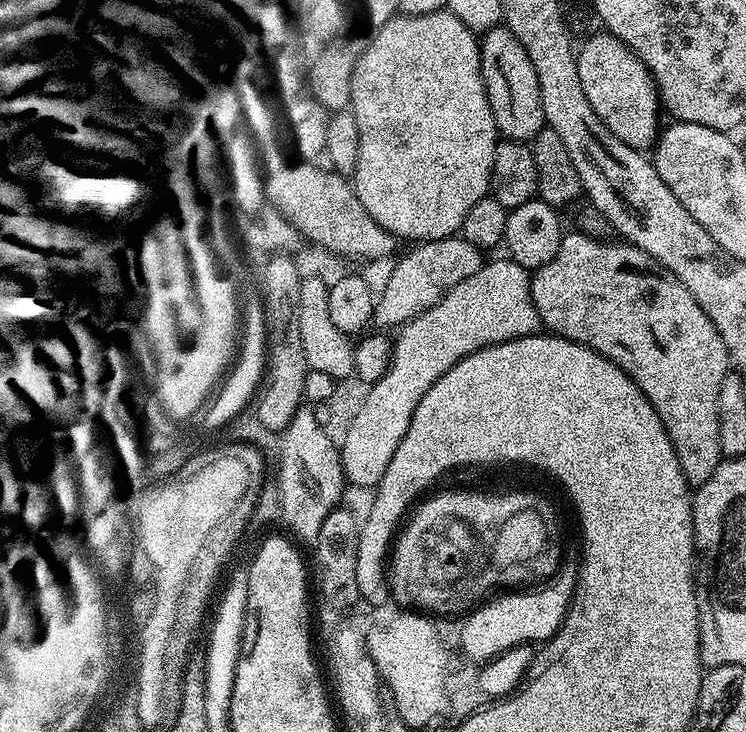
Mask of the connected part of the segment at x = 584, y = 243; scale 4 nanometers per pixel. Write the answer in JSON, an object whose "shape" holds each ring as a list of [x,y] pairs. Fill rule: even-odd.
{"shape":[[[572,230],[569,236],[567,233],[561,239],[558,246],[558,254],[554,258],[550,258],[550,262],[546,266],[542,266],[531,273],[532,301],[540,312],[540,323],[549,333],[564,336],[567,340],[573,340],[575,344],[584,344],[590,350],[602,354],[610,362],[617,364],[636,383],[638,390],[642,390],[642,394],[650,402],[650,406],[654,406],[658,418],[662,418],[662,426],[674,446],[674,454],[678,454],[678,462],[682,464],[682,474],[686,478],[686,482],[690,486],[702,485],[706,482],[706,478],[710,478],[710,474],[714,474],[716,465],[722,459],[716,399],[726,375],[724,367],[729,367],[730,364],[728,353],[724,350],[722,338],[716,335],[714,322],[710,322],[708,315],[701,312],[698,302],[694,302],[690,290],[684,288],[682,282],[678,282],[678,278],[674,274],[667,272],[661,264],[656,263],[654,258],[646,256],[641,248],[633,248],[631,246],[623,246],[624,248],[608,247],[612,246],[606,246],[605,241],[582,238],[580,232],[576,230]]]}

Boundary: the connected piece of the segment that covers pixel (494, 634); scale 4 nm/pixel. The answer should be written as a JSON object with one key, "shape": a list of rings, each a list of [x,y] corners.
{"shape":[[[565,555],[560,561],[554,579],[537,587],[540,588],[537,592],[512,590],[509,591],[512,592],[509,596],[496,596],[489,604],[486,604],[487,602],[481,603],[475,611],[468,614],[468,628],[464,628],[462,635],[466,638],[464,645],[476,644],[476,648],[472,647],[472,656],[486,656],[491,661],[500,653],[518,647],[519,640],[533,642],[551,640],[564,622],[568,605],[572,603],[572,596],[576,592],[576,581],[579,575],[580,564],[577,557],[575,560],[574,557]]]}

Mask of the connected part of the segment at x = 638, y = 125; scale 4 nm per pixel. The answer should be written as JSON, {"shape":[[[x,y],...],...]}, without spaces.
{"shape":[[[600,30],[597,36],[579,45],[576,65],[578,78],[582,78],[582,90],[586,90],[586,98],[590,98],[590,106],[594,106],[598,118],[630,147],[651,149],[658,136],[656,123],[662,117],[662,105],[655,80],[635,52],[625,46],[620,37]]]}

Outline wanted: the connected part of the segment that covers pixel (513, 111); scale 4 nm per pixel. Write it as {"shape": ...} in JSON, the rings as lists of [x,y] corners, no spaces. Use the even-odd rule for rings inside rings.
{"shape":[[[506,26],[492,27],[479,41],[480,73],[494,114],[497,133],[505,140],[531,142],[546,126],[542,114],[542,94],[538,90],[538,74],[530,62],[530,54],[514,38]]]}

